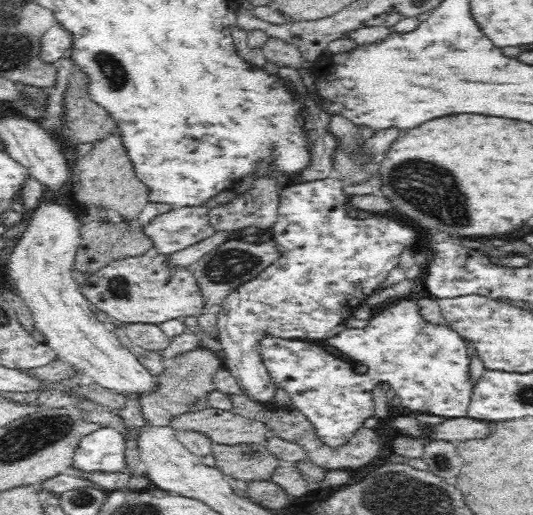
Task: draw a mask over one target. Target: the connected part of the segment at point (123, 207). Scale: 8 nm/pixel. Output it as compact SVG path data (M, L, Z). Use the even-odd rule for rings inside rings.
M111 133L109 137L94 142L86 154L76 159L72 178L79 184L78 190L74 193L78 202L101 211L111 208L128 220L137 218L149 201L149 187L144 181L138 180L121 134Z

